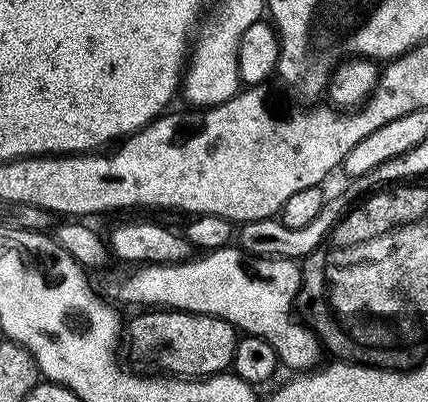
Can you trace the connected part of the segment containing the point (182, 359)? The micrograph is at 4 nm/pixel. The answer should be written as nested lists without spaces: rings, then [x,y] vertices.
[[[150,308],[145,312],[130,322],[128,348],[136,351],[160,348],[156,366],[159,371],[187,380],[203,379],[225,371],[233,363],[236,330],[224,319],[169,308]]]

